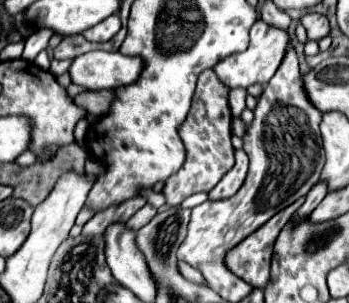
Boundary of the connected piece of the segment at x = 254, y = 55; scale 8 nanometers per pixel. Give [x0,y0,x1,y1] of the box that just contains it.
[214,21,290,89]

